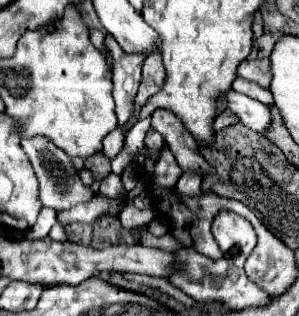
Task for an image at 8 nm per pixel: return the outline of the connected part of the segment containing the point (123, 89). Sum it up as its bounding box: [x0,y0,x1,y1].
[106,36,146,124]

